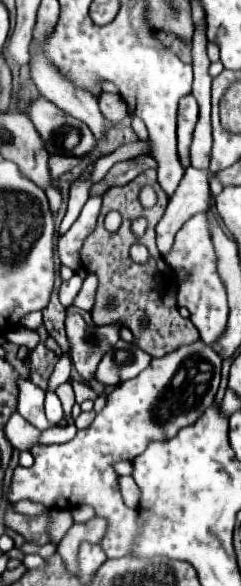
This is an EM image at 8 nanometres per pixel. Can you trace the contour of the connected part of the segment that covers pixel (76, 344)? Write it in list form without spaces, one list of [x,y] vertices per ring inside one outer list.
[[[80,314],[66,318],[66,336],[70,342],[70,358],[84,380],[94,380],[96,368],[104,354],[118,342],[118,324],[88,326]]]

